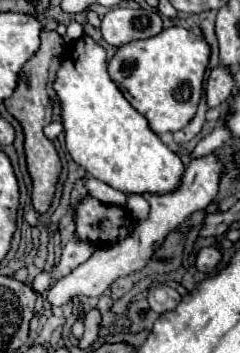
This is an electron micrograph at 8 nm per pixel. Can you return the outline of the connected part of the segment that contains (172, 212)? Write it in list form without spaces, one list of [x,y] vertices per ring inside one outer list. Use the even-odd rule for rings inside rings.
[[[206,155],[202,159],[194,159],[184,175],[182,181],[178,185],[176,191],[166,193],[166,195],[154,195],[154,193],[142,193],[142,197],[150,203],[150,217],[142,223],[134,225],[134,231],[130,237],[126,237],[124,241],[116,243],[110,249],[96,249],[92,253],[92,257],[88,261],[84,261],[82,265],[78,265],[70,275],[58,279],[46,293],[46,301],[52,307],[60,307],[66,305],[68,301],[72,301],[74,297],[86,295],[86,297],[100,297],[118,277],[130,275],[138,269],[142,269],[154,255],[156,247],[162,245],[164,237],[176,229],[180,223],[184,223],[192,213],[202,211],[210,205],[210,201],[216,197],[218,193],[218,177],[222,173],[222,165],[218,163],[216,155]]]

